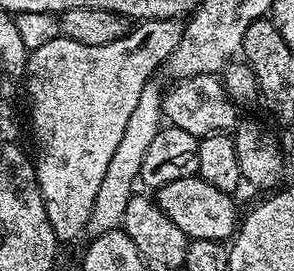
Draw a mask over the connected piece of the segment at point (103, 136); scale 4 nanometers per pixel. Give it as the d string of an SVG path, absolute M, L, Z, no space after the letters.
M149 18L137 26L140 26L137 30L136 27L129 29L123 38L110 44L78 44L78 40L61 36L29 53L26 90L28 86L28 98L32 101L36 179L46 204L46 216L50 216L57 239L74 238L85 231L94 206L94 196L98 194L110 156L114 156L118 140L122 140L122 132L126 132L126 120L130 120L134 113L138 96L142 96L142 88L153 81L152 73L167 63L174 48L178 48L184 32L184 22L179 18Z

